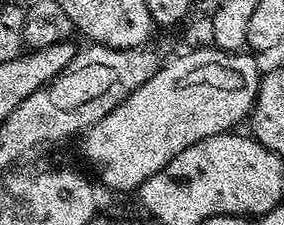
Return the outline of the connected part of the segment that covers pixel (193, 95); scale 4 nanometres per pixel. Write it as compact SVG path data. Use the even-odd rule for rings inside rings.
M212 47L183 51L172 61L164 60L153 79L141 83L129 99L82 134L83 153L99 172L98 184L138 190L193 143L244 124L259 94L261 68L254 59L247 51Z

